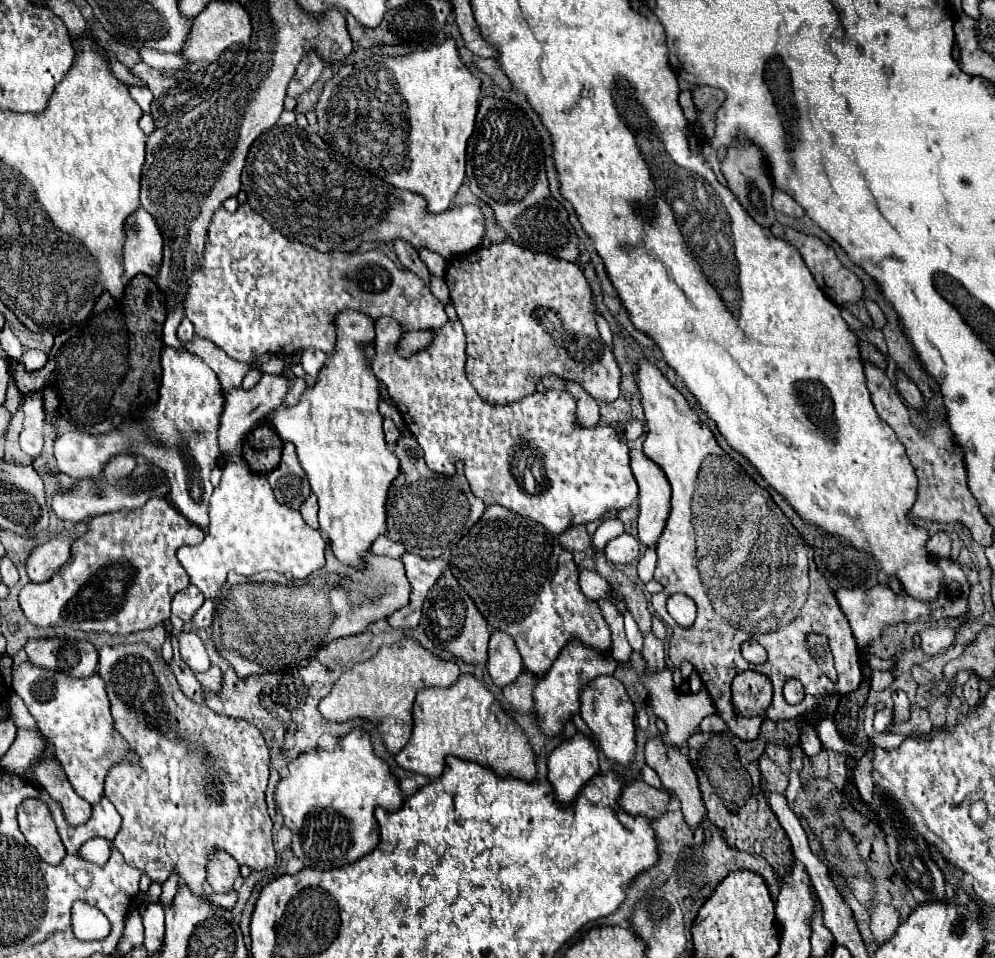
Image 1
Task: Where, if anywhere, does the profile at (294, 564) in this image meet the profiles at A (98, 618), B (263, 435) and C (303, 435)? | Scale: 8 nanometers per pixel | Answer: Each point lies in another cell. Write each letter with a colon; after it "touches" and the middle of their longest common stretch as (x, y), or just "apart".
A: touches (179, 560)
B: touches (249, 468)
C: touches (323, 538)

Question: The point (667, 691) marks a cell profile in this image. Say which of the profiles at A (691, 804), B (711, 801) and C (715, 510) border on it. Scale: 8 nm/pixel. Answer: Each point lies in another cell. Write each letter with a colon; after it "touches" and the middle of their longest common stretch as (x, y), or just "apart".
A: touches (672, 746)
B: touches (692, 735)
C: touches (710, 698)

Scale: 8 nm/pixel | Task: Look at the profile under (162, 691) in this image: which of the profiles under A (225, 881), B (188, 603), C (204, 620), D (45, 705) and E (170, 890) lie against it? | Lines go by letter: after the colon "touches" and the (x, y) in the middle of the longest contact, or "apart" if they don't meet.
A: touches (213, 856)
B: apart
C: apart
D: touches (119, 733)
E: touches (171, 875)

